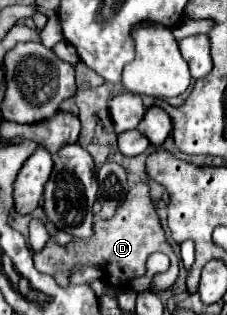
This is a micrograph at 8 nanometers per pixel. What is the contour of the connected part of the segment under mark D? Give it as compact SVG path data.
M135 184L127 194L125 204L117 208L113 218L95 222L95 234L91 238L73 240L69 246L61 246L53 238L49 238L47 244L43 246L43 250L33 254L33 260L35 260L35 268L39 272L55 276L55 280L61 286L69 284L69 272L75 266L99 266L99 268L103 268L103 272L107 276L107 278L103 278L107 284L121 286L119 290L125 290L129 280L133 280L137 276L143 276L147 272L145 264L147 264L147 258L153 252L163 252L171 260L171 266L165 274L155 274L153 276L153 286L169 288L175 282L177 274L179 274L179 258L175 256L173 248L165 240L165 234L163 234L159 218L155 214L155 208L151 204L147 186L145 184Z

